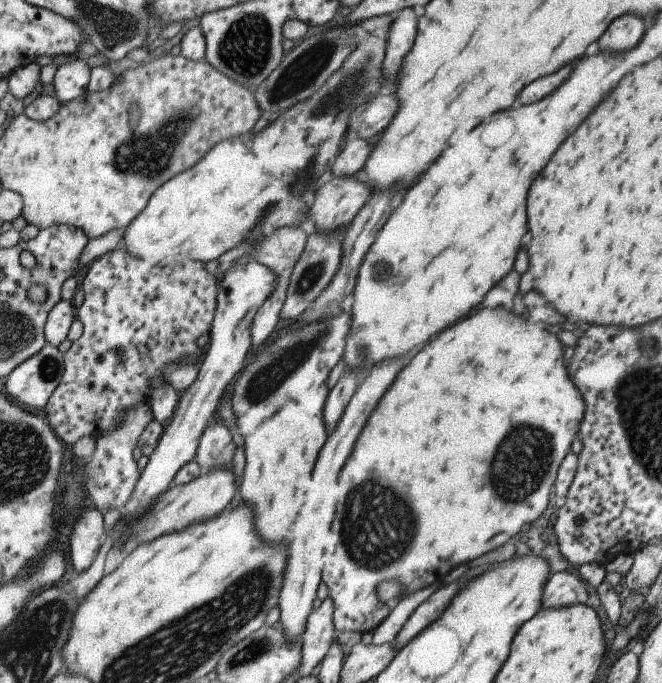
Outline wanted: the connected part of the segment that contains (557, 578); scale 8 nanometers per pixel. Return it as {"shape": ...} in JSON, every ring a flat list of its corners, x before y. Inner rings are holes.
{"shape":[[557,572,551,575,545,584,542,610,567,608,567,606,584,603,586,600,587,592,579,576,571,572]]}

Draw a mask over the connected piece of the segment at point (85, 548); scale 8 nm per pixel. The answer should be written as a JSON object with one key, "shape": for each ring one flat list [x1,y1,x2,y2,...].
{"shape":[[92,505,83,508,81,517,70,535,71,561,77,574,89,570,93,564,103,544,101,536,105,534,105,530,107,528,103,522,103,514,97,508]]}

